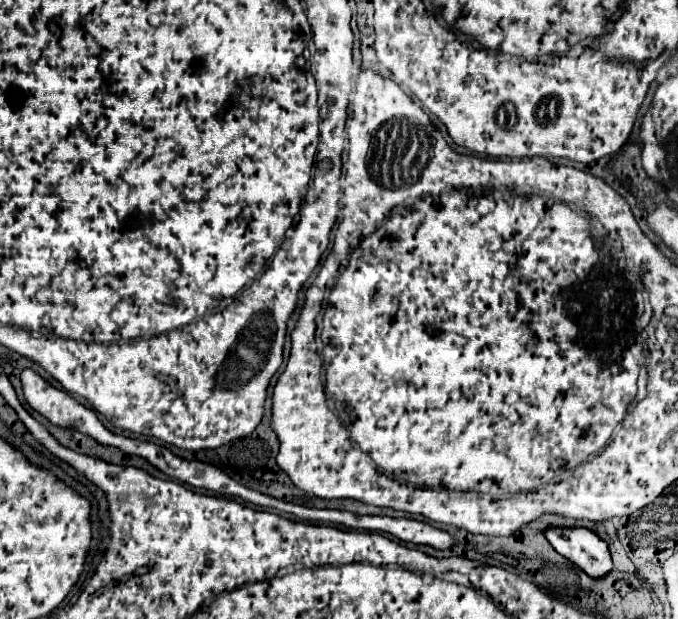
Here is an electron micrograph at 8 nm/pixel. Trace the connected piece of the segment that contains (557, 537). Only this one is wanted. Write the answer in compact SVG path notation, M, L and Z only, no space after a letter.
M548 529L546 539L590 577L600 579L612 571L608 545L588 529Z

